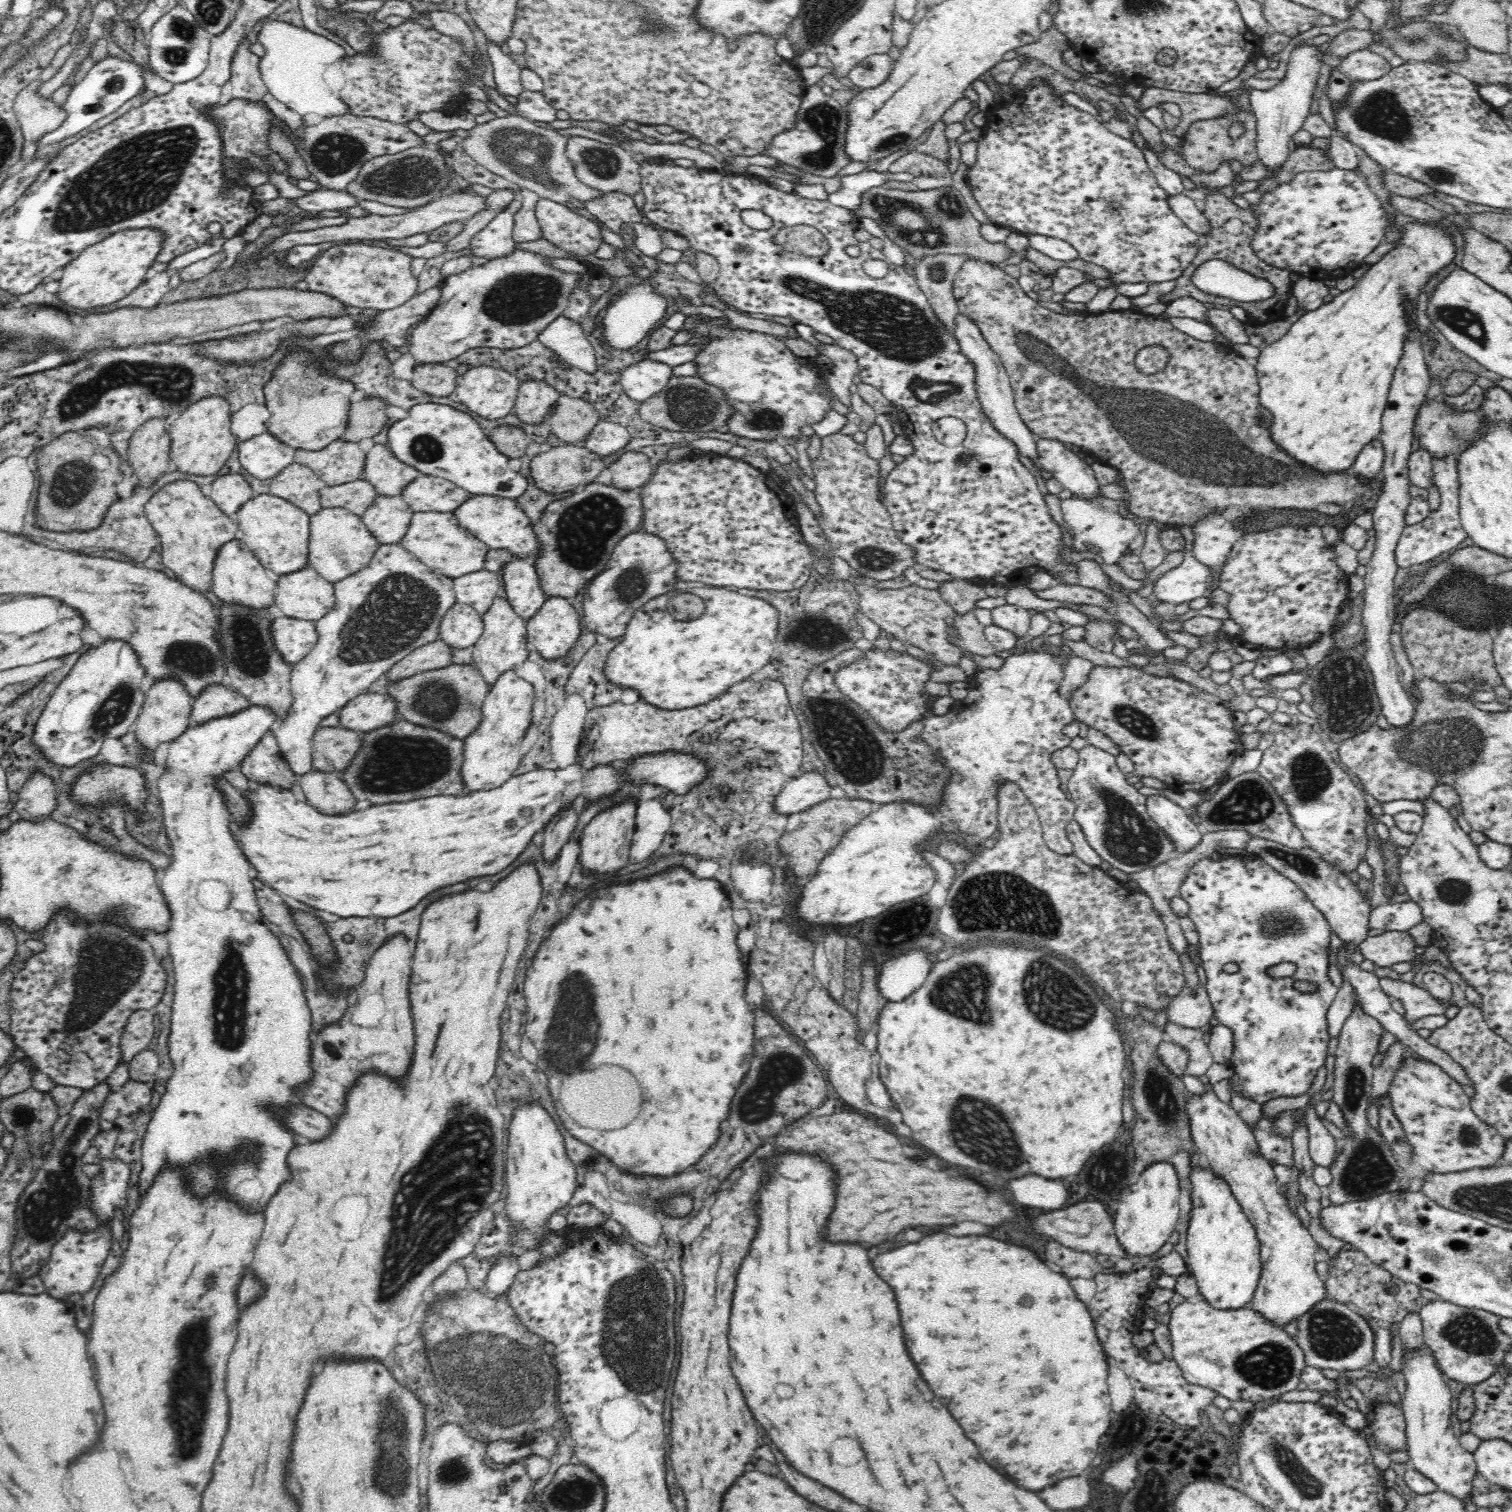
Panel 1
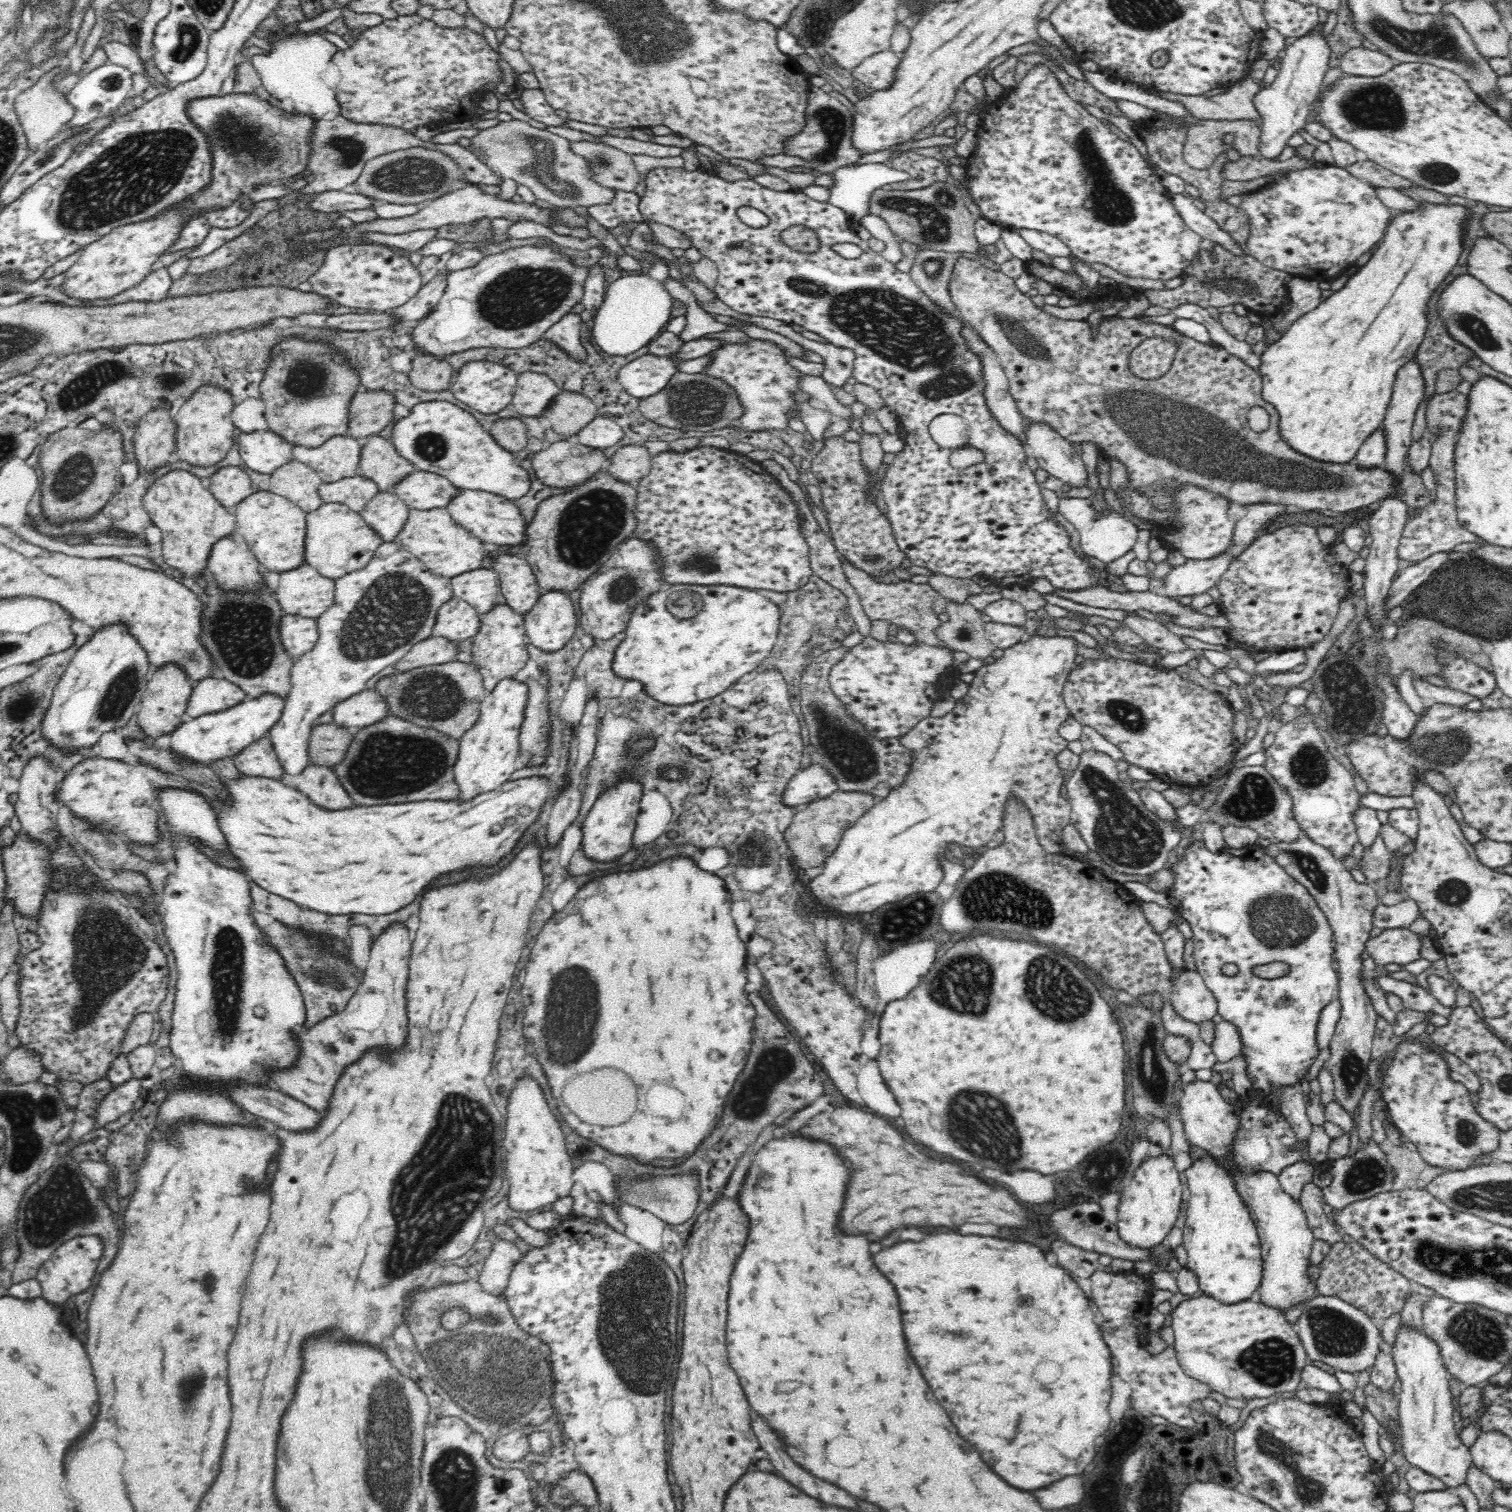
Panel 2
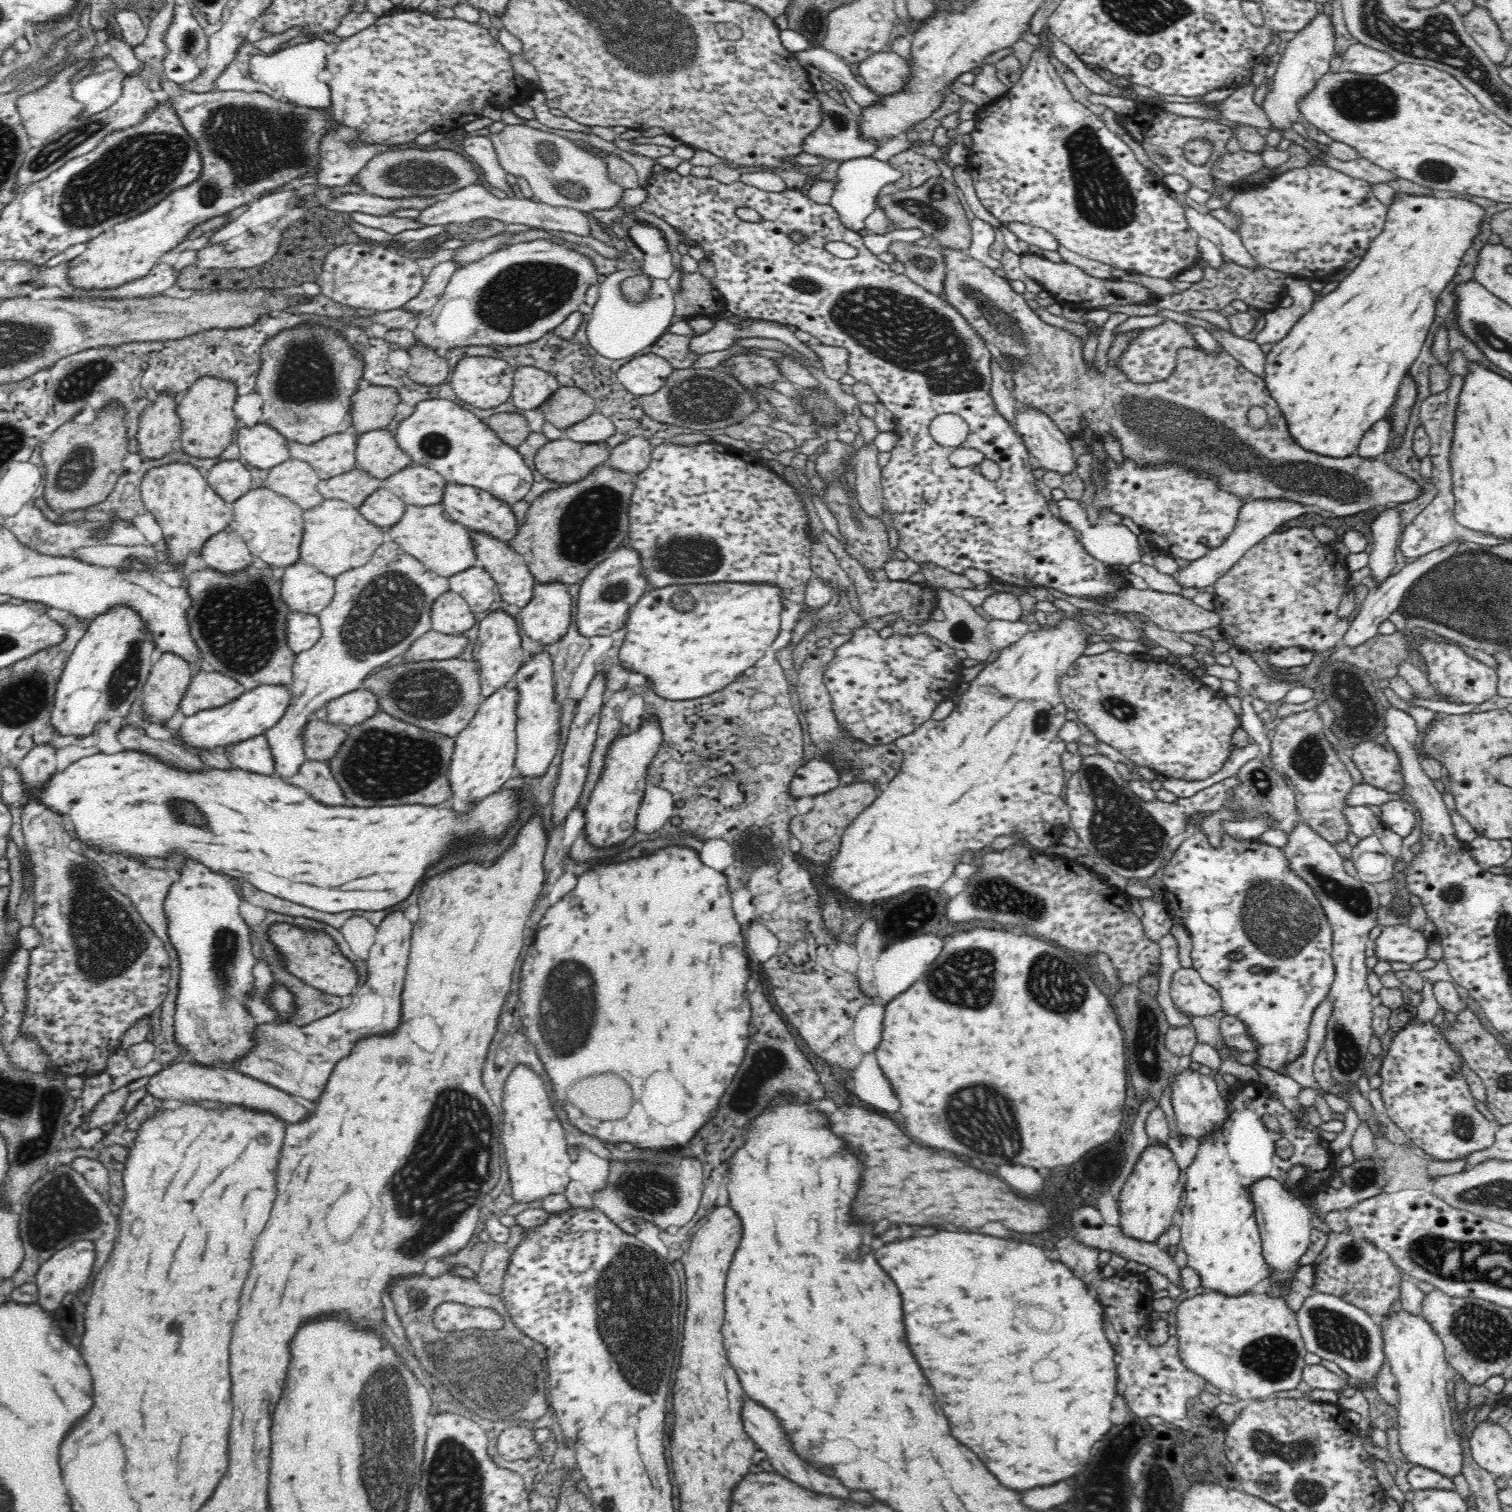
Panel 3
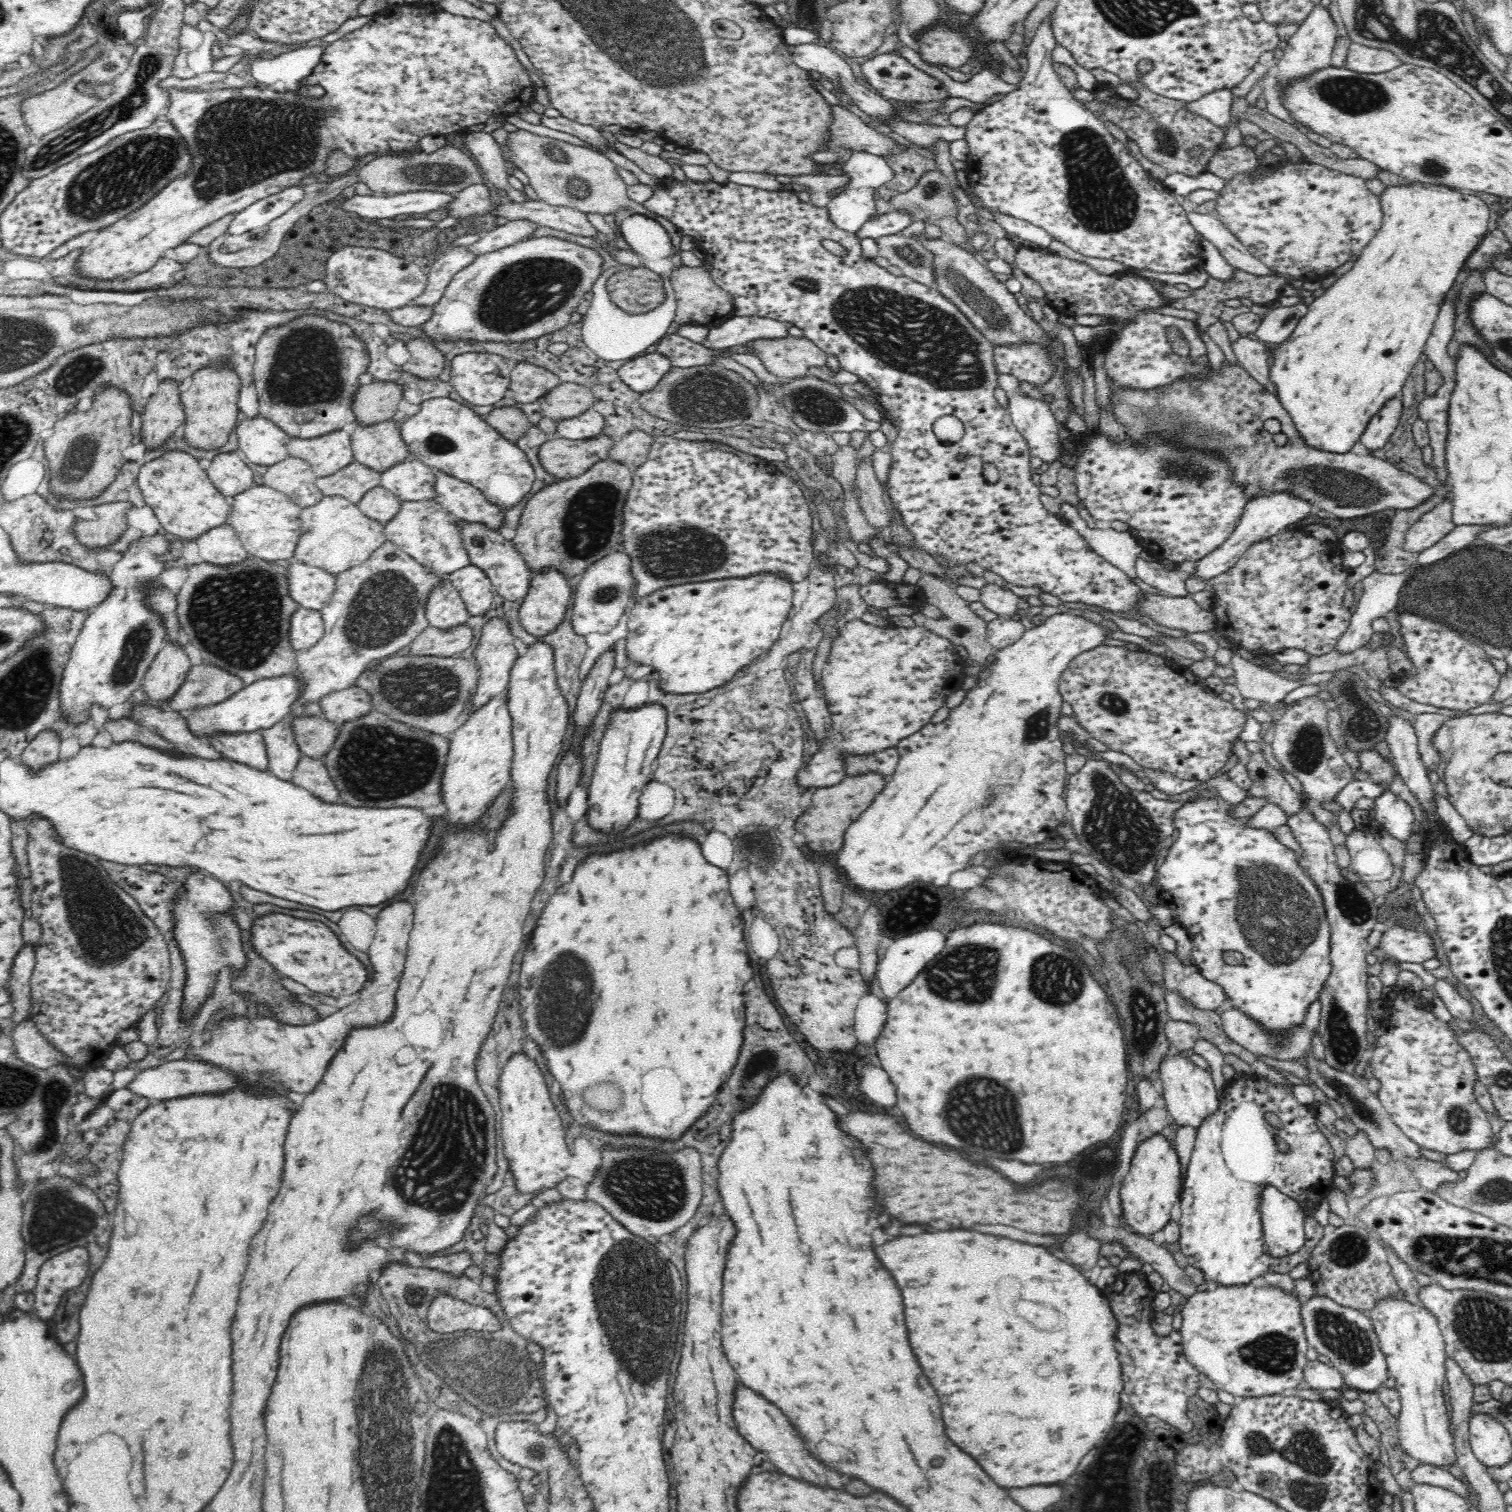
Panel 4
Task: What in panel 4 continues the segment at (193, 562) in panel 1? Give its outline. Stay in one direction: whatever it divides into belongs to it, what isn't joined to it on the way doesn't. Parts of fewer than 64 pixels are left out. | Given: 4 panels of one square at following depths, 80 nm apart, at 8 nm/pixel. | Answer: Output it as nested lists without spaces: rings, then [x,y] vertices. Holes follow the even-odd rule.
[[[178,448],[165,450],[156,459],[142,464],[137,484],[163,530],[176,538],[198,538],[200,534],[226,523],[231,512],[229,498],[213,485],[207,471],[200,467],[198,459]]]

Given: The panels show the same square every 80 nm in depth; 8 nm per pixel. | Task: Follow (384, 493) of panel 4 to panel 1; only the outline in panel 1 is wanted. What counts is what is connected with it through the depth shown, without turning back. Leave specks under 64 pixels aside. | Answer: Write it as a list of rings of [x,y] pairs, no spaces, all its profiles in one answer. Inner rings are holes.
[[[378,495],[366,508],[361,520],[382,544],[398,544],[413,516],[408,503],[398,496]]]

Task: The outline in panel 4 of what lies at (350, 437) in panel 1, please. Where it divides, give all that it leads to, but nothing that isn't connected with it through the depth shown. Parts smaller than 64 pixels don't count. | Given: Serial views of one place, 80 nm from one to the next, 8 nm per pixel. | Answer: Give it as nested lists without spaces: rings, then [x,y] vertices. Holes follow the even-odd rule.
[[[376,381],[359,385],[352,401],[356,422],[368,426],[390,419],[403,399],[402,385],[390,381]]]

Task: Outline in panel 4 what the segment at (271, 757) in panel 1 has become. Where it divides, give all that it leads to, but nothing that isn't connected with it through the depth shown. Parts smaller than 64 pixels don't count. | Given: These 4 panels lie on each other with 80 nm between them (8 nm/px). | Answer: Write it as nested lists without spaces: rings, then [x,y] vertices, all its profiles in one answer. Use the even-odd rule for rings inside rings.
[[[259,732],[255,733],[215,733],[209,742],[221,756],[240,764],[250,765],[258,770],[267,770],[266,746]]]

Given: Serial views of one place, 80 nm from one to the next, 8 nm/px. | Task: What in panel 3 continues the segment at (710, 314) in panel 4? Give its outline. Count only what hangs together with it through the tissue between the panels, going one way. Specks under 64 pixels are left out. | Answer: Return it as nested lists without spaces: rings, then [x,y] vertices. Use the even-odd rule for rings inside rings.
[[[682,274],[680,290],[675,291],[675,316],[683,320],[708,316],[718,320],[727,311],[724,297],[702,274]]]

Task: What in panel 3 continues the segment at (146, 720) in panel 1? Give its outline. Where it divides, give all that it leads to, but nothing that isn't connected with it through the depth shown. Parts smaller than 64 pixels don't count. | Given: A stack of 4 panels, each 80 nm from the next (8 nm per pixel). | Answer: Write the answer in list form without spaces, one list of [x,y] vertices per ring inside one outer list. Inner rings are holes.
[[[164,652],[152,665],[141,701],[150,723],[162,725],[174,716],[190,684],[192,670],[187,660],[173,652]]]

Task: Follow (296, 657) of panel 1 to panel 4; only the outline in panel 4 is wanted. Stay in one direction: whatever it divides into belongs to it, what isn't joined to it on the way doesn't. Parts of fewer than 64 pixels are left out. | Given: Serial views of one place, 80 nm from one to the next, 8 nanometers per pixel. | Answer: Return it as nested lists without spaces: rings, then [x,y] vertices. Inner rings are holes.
[[[299,607],[291,616],[289,639],[297,652],[308,650],[323,636],[324,621],[320,610]]]

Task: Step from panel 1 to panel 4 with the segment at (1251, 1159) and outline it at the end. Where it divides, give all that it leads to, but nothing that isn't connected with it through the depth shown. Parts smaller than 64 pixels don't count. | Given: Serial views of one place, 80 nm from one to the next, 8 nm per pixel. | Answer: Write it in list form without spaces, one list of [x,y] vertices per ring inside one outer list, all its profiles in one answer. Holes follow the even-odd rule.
[[[1170,1048],[1160,1062],[1158,1077],[1162,1081],[1162,1095],[1169,1116],[1178,1126],[1198,1128],[1208,1114],[1218,1110],[1219,1091],[1214,1086],[1211,1073],[1198,1067],[1184,1051]],[[1266,1187],[1262,1191],[1260,1211],[1265,1248],[1272,1257],[1288,1257],[1304,1244],[1305,1210],[1294,1199],[1276,1187]]]

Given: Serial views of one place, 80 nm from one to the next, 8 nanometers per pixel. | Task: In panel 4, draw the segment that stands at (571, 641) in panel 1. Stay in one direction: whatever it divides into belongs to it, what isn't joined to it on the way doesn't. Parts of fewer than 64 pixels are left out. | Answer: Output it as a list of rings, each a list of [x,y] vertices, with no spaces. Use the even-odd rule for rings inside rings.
[[[542,568],[540,572],[533,572],[530,578],[528,592],[520,603],[519,617],[522,626],[534,636],[539,638],[542,634],[552,632],[562,622],[562,618],[568,612],[568,604],[572,598],[572,588],[568,583],[568,577],[557,568]]]

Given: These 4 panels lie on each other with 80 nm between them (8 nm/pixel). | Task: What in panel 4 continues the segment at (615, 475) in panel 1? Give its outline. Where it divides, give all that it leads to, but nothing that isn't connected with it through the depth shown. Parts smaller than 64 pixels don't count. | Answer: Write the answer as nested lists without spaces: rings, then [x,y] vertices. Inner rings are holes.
[[[632,430],[622,440],[615,441],[609,452],[609,458],[623,462],[634,472],[635,467],[642,464],[650,452],[654,442],[653,435],[643,430]]]

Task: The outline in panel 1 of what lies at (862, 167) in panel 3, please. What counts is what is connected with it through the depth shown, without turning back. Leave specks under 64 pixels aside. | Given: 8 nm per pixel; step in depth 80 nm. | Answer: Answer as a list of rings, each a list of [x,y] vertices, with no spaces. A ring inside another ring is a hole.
[[[864,168],[856,174],[838,175],[840,188],[829,194],[829,201],[834,206],[844,207],[855,213],[861,205],[862,194],[870,188],[882,187],[888,181],[910,182],[913,179],[909,172],[876,171]]]

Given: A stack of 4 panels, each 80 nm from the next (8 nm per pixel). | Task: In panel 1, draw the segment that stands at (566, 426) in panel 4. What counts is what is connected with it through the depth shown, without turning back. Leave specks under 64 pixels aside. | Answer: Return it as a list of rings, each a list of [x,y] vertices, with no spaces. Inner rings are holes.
[[[600,419],[584,436],[581,445],[600,456],[608,456],[616,450],[622,453],[624,446],[630,445],[631,441],[629,429],[625,426]]]

